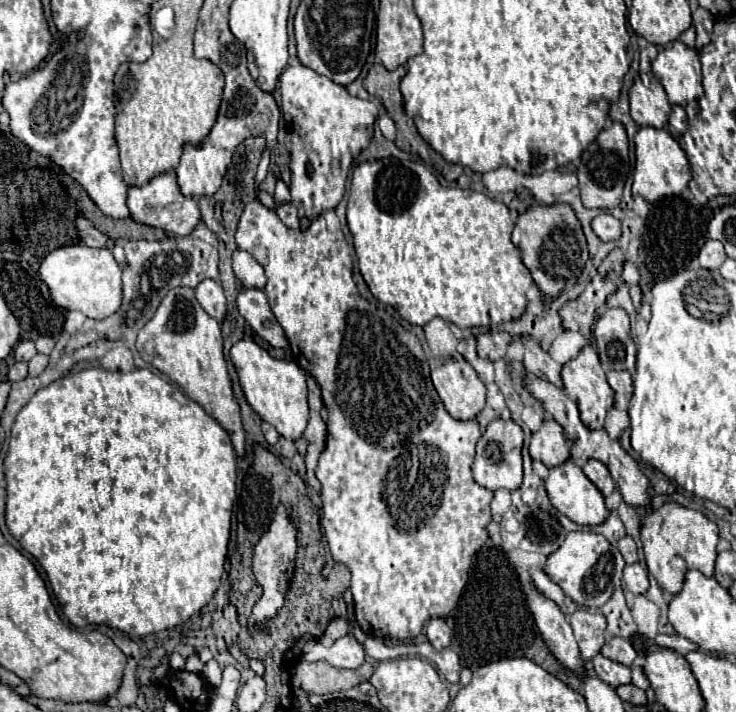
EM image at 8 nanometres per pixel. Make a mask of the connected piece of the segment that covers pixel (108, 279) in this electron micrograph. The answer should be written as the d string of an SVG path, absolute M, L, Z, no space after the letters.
M70 245L46 255L40 265L40 279L48 285L52 301L68 311L82 311L86 317L102 321L120 309L122 271L110 249L92 249L86 245Z

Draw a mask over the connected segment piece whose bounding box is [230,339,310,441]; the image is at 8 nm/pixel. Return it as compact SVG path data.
M238 341L230 349L232 363L236 367L236 373L240 377L242 391L252 405L252 409L270 425L276 427L276 431L290 441L296 441L304 435L310 419L308 409L308 387L306 387L306 371L300 369L294 361L280 361L270 357L260 345L254 341Z

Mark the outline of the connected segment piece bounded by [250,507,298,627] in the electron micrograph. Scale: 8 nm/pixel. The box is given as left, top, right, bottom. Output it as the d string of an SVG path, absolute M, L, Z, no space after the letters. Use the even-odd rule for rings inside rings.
M284 507L276 509L274 521L270 525L270 529L260 537L256 551L254 551L254 577L256 581L262 585L264 593L260 597L260 601L254 605L252 609L252 617L250 617L250 625L254 627L256 623L262 623L270 617L274 617L282 605L284 605L284 593L288 589L288 583L294 575L294 557L296 557L296 529L288 519L288 513Z

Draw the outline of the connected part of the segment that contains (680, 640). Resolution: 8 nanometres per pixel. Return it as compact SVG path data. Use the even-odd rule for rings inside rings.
M658 635L658 637L656 637L656 643L658 643L660 647L670 647L670 649L674 649L674 651L678 651L680 655L688 655L690 651L700 651L700 647L698 647L696 643L688 641L686 637L680 637L680 635L676 635L676 637Z

